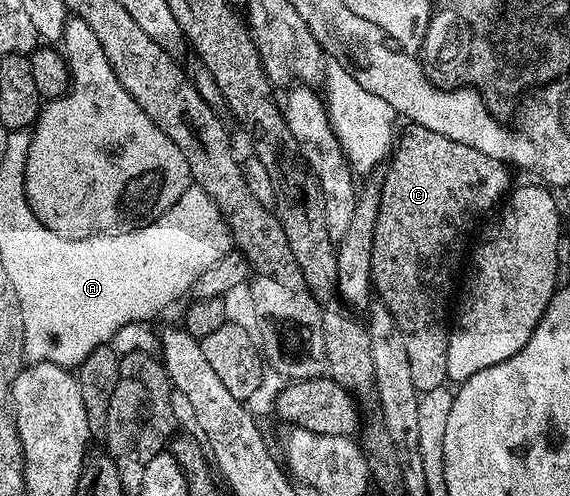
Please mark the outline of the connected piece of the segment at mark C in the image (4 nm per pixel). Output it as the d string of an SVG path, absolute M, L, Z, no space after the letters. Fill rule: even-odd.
M412 125L404 133L404 138L399 138L390 160L387 162L386 170L388 174L384 177L384 185L379 186L380 210L376 220L376 230L374 231L374 247L372 248L372 289L378 301L389 309L393 316L394 323L400 329L406 345L406 353L410 361L410 378L419 394L426 391L434 391L434 387L445 387L448 381L446 371L446 347L448 346L448 335L450 332L450 313L448 317L448 296L452 293L452 280L456 277L456 268L460 265L460 260L465 260L466 250L469 248L468 236L472 233L472 228L476 225L476 220L483 215L487 209L492 209L509 192L508 185L509 166L503 161L494 159L490 155L482 155L482 151L474 151L474 147L466 147L466 143L454 143L454 139L446 139L446 135L438 135L421 125Z

